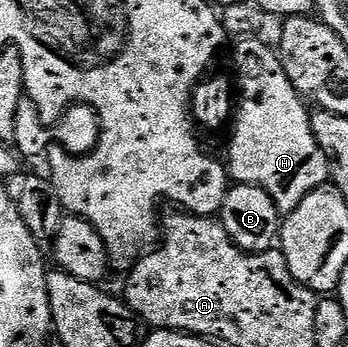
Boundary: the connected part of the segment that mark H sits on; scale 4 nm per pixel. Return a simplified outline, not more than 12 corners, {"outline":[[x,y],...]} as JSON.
{"outline":[[234,43],[225,165],[280,215],[331,169],[278,53]]}

